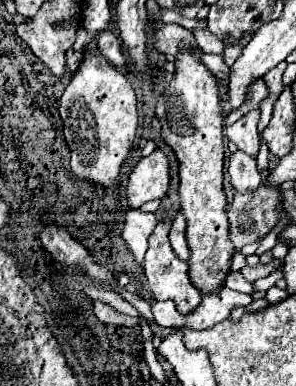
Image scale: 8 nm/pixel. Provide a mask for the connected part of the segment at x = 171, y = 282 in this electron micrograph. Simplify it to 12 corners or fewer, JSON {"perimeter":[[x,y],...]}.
{"perimeter":[[168,223],[150,235],[144,273],[156,301],[190,315],[202,293],[168,245]]}

